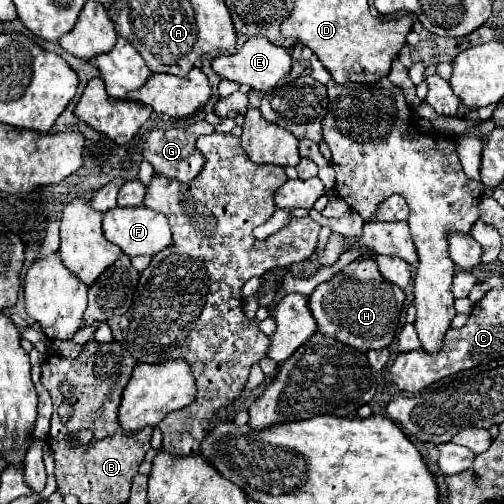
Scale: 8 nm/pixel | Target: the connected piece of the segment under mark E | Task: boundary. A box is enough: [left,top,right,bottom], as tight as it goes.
[212,38,292,92]

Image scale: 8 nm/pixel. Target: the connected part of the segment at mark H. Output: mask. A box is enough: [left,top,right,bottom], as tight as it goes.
[308,260,404,352]

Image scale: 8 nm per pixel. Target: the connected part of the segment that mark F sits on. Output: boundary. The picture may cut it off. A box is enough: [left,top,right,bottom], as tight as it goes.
[102,206,170,256]

